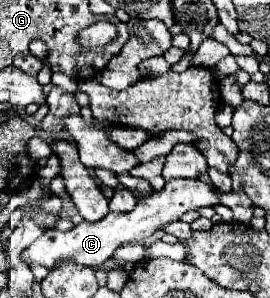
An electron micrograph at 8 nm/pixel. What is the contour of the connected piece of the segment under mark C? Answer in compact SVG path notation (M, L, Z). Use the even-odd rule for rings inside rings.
M176 179L168 181L162 191L156 191L154 195L146 197L144 201L138 201L136 207L130 213L108 213L102 221L88 223L82 221L76 225L72 231L62 233L62 231L48 231L42 233L30 247L26 247L20 255L20 259L32 267L32 265L42 265L48 271L56 269L60 261L76 263L76 265L86 265L86 267L100 267L104 265L112 253L124 245L124 243L142 243L150 235L154 235L158 229L162 229L170 221L178 221L182 213L194 211L200 207L212 207L220 203L214 187L208 183L202 183L200 179Z

